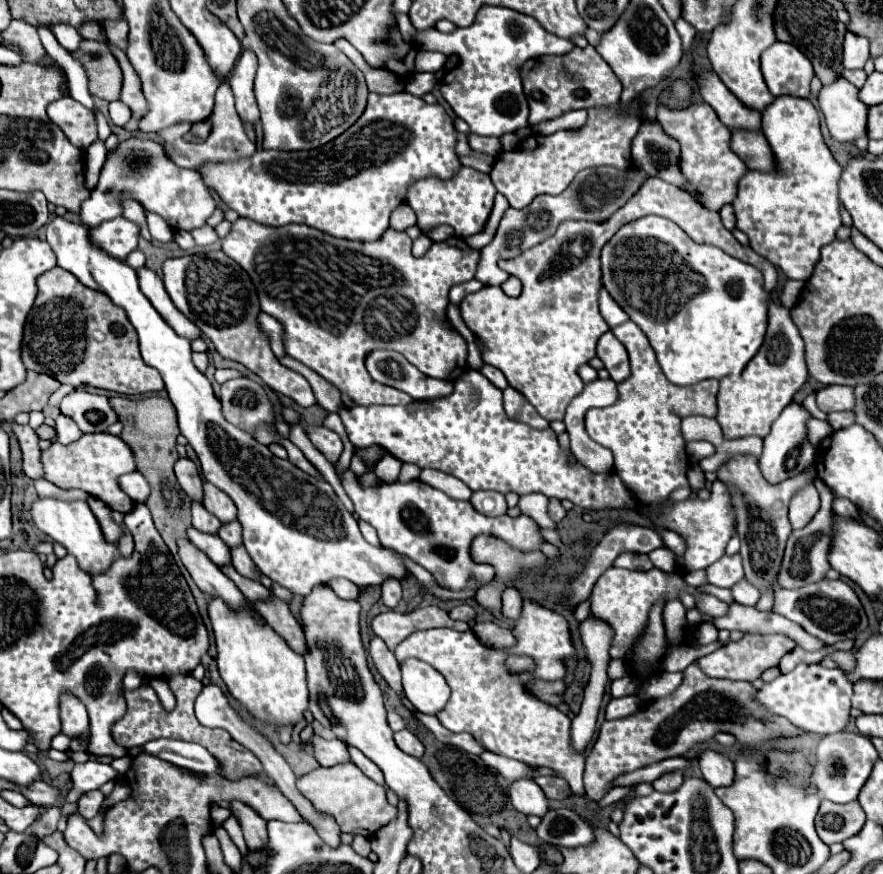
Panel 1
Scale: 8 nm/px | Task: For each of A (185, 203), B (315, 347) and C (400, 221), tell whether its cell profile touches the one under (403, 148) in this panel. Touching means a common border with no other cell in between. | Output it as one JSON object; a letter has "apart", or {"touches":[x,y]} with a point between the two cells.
{"A":{"touches":[203,180]},"B":{"touches":[313,227]},"C":{"touches":[392,211]}}

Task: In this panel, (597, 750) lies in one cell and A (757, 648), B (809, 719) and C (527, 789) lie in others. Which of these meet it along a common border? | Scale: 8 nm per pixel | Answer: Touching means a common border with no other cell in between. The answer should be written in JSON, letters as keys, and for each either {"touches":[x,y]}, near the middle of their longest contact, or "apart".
{"A":{"touches":[720,677]},"B":{"touches":[775,714]},"C":"apart"}

